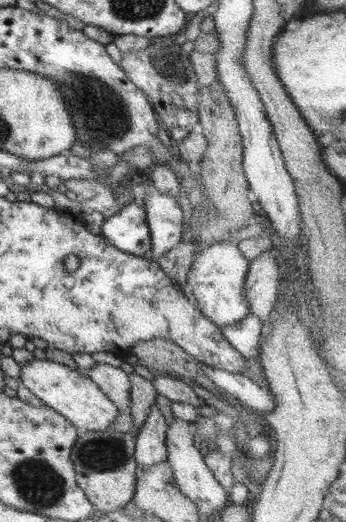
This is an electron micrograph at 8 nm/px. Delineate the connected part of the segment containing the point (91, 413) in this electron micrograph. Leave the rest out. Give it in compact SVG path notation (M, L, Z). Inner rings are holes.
M34 358L21 364L20 384L27 387L37 398L55 411L60 412L67 420L73 423L80 431L105 431L113 427L115 418L119 416L117 405L101 391L89 377L85 378L77 370L65 364L51 362L49 359Z

